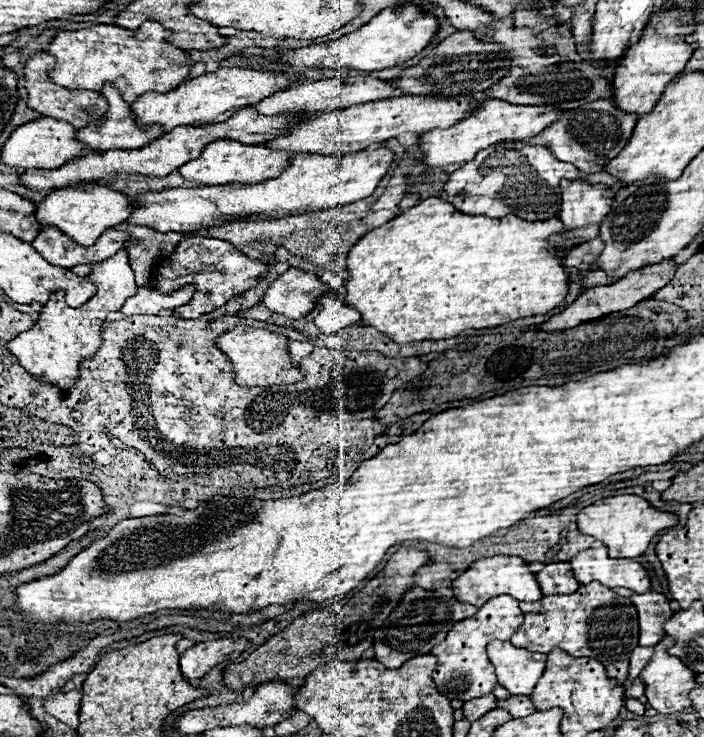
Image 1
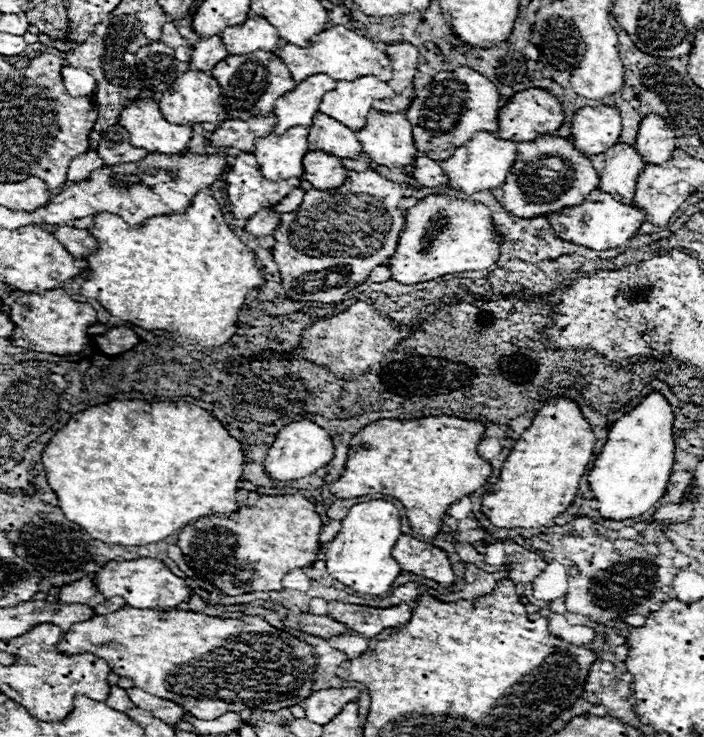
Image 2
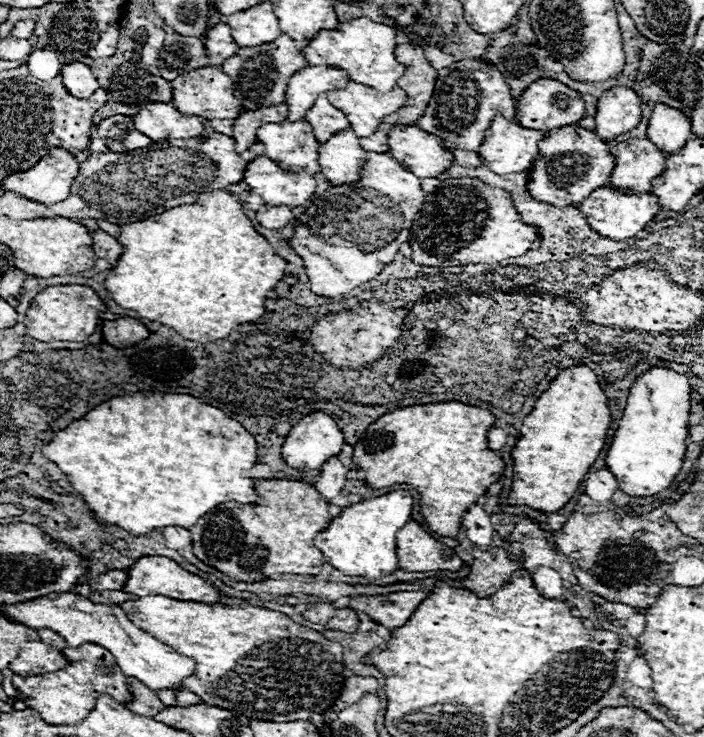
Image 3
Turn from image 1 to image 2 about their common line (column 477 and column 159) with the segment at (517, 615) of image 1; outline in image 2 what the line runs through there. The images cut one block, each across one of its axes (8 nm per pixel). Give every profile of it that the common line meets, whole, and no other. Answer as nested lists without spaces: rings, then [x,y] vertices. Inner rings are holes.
[[[124,606],[112,616],[92,616],[90,620],[76,622],[62,636],[58,650],[66,656],[92,652],[94,656],[108,662],[110,670],[120,678],[126,676],[136,688],[172,700],[186,712],[200,720],[214,720],[226,712],[242,710],[280,710],[292,704],[302,704],[310,694],[314,656],[312,646],[300,642],[298,638],[272,628],[260,616],[244,616],[244,620],[216,618],[196,612],[156,612],[150,608]]]

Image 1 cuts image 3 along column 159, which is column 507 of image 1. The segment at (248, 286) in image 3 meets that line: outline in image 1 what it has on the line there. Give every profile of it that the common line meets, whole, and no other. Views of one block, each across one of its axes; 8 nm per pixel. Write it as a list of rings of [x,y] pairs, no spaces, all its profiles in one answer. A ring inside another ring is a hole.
[[[426,198],[422,200],[418,206],[408,208],[406,212],[402,212],[400,216],[396,216],[394,220],[382,224],[380,228],[370,230],[368,234],[364,234],[348,252],[348,272],[350,278],[346,280],[346,304],[350,308],[356,308],[360,312],[362,324],[364,326],[372,326],[378,332],[382,332],[384,336],[392,338],[396,344],[408,344],[408,342],[420,342],[420,340],[444,340],[444,338],[454,338],[460,336],[466,330],[482,330],[482,328],[494,328],[500,326],[504,322],[512,322],[512,320],[520,320],[526,316],[536,316],[536,314],[546,314],[548,310],[556,308],[564,298],[562,298],[562,256],[558,252],[552,252],[550,248],[572,248],[574,244],[582,242],[582,240],[570,240],[564,244],[548,244],[546,238],[550,234],[558,234],[564,232],[562,222],[558,218],[550,218],[550,220],[542,220],[542,222],[526,222],[526,220],[518,220],[516,216],[504,216],[504,218],[488,218],[488,216],[470,216],[470,214],[462,214],[458,212],[450,202],[442,200],[442,198]]]

